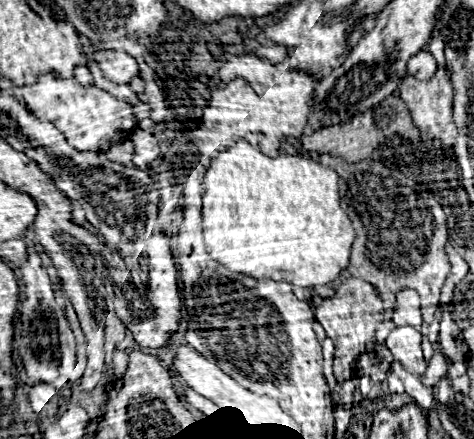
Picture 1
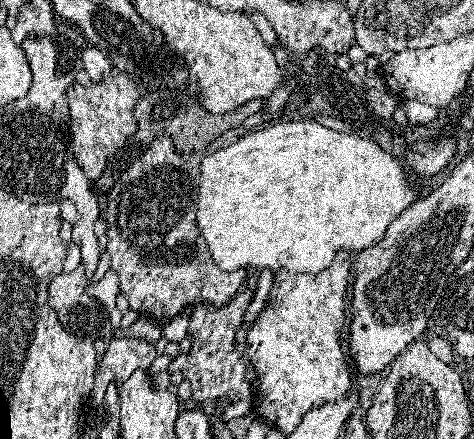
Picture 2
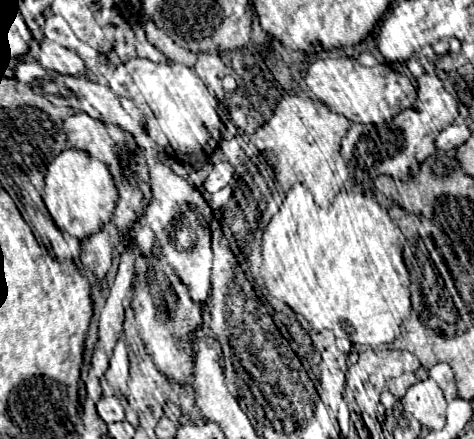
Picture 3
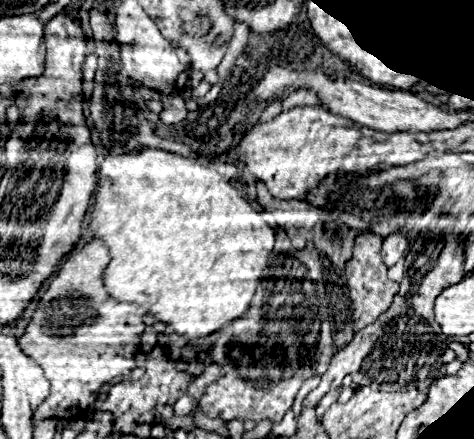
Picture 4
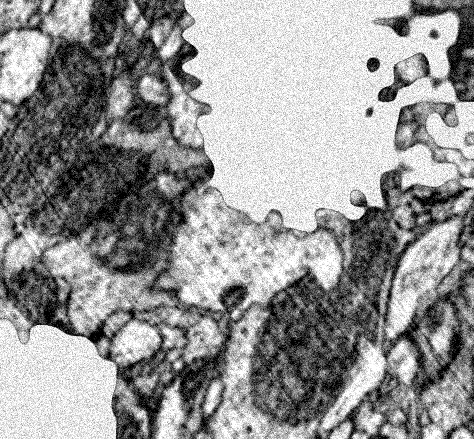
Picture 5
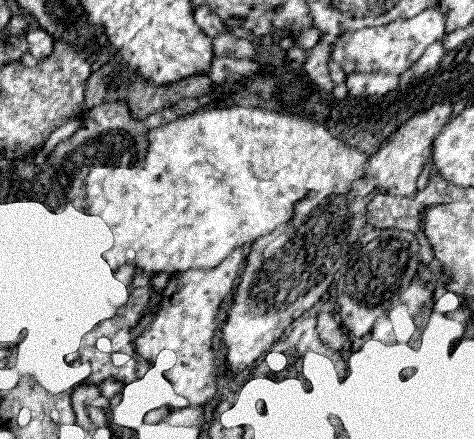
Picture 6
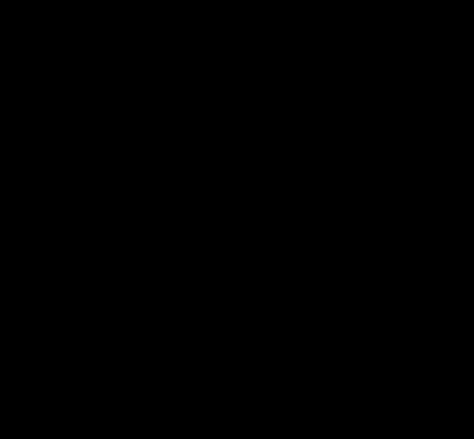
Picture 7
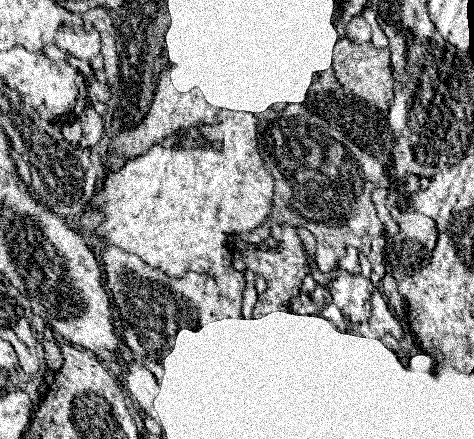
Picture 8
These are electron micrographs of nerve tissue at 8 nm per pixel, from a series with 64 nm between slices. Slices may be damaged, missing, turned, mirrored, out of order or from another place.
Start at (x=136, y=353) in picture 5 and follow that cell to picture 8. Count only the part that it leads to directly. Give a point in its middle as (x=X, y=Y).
(x=351, y=295)

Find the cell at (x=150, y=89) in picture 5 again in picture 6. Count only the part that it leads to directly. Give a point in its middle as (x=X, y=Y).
(x=41, y=46)

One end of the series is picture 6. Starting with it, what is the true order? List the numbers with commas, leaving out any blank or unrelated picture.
6, 2, 4, 8, 1, 3, 5

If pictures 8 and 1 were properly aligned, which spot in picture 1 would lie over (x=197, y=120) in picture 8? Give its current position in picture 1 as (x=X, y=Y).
(x=282, y=124)

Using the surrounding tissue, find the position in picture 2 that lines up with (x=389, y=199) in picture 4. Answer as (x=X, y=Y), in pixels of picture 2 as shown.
(x=134, y=45)

